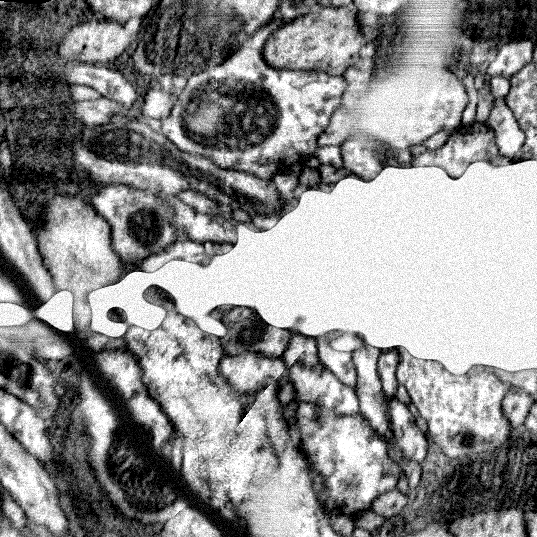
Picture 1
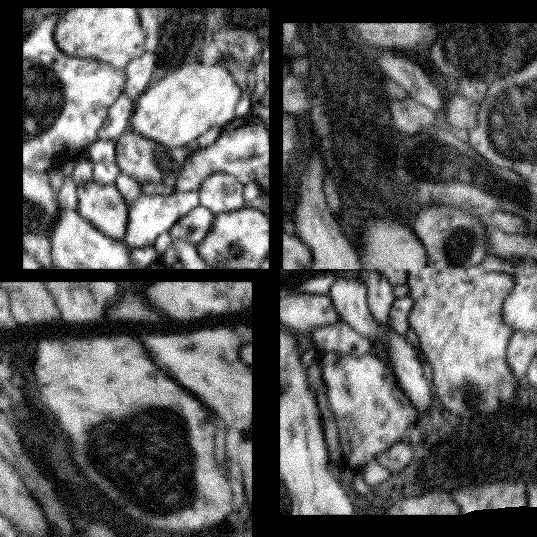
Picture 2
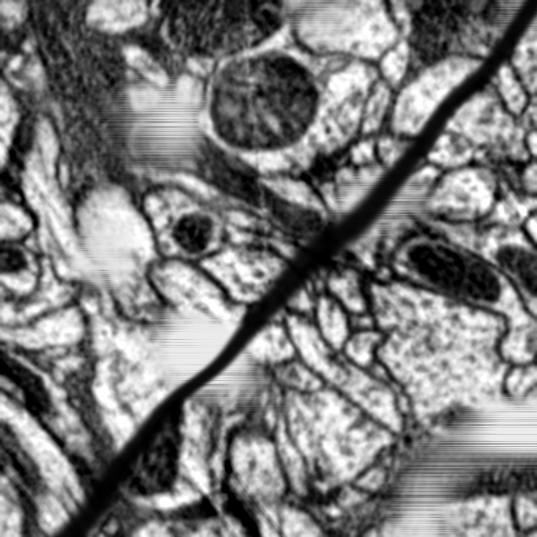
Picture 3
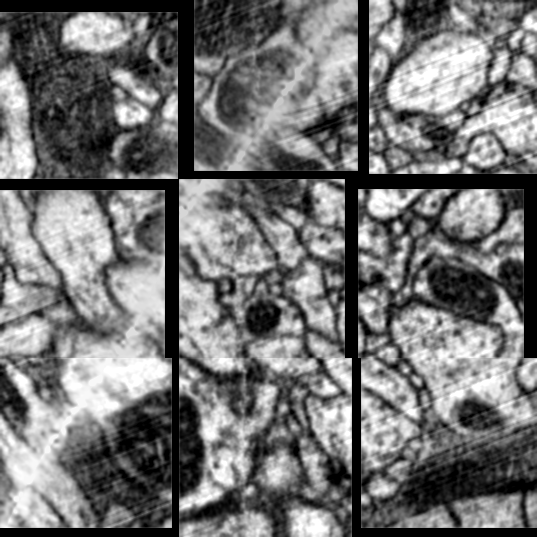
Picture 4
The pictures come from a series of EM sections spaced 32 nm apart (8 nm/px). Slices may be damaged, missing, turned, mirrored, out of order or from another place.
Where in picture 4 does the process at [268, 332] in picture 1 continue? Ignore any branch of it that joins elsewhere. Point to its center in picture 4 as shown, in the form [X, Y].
[261, 316]

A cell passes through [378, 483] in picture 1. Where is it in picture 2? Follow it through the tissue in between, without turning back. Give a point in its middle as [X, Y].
[371, 413]

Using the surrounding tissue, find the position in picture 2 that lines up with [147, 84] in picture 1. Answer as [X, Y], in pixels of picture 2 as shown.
[449, 86]

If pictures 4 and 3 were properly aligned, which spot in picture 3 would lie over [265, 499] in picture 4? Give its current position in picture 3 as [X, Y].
[242, 503]

